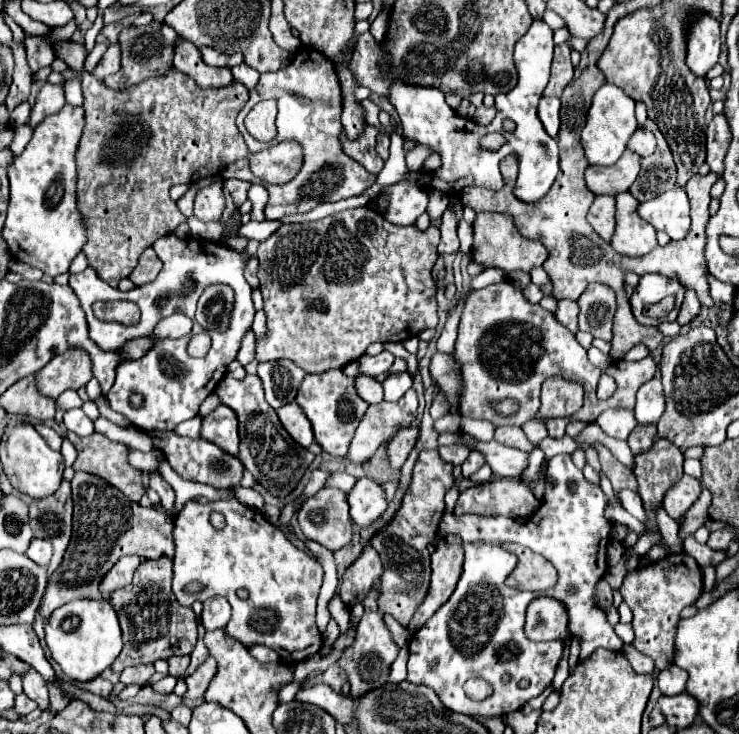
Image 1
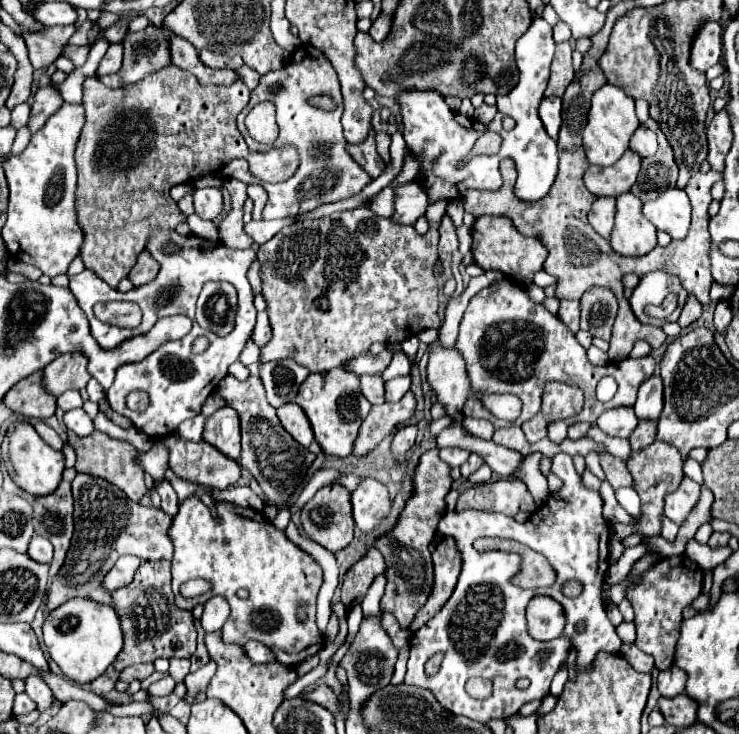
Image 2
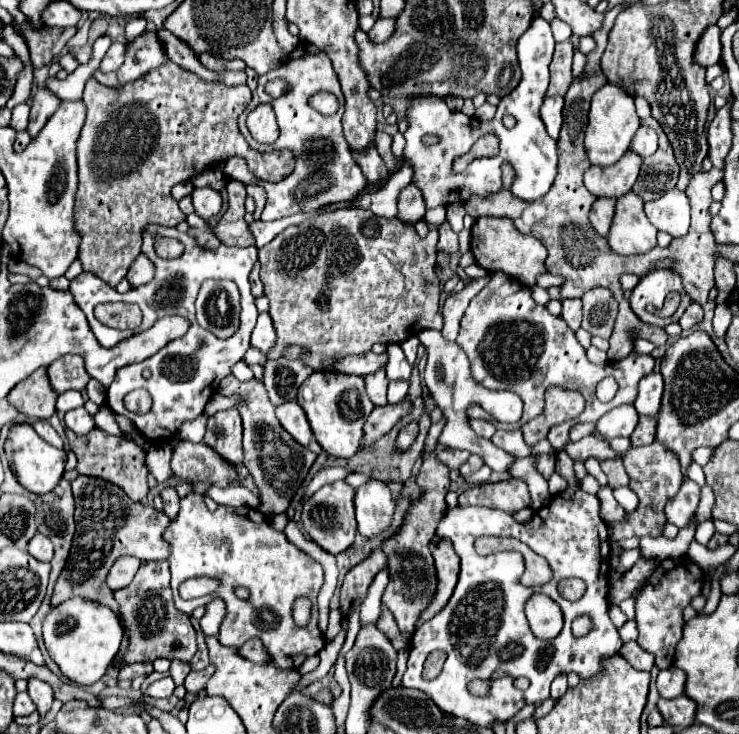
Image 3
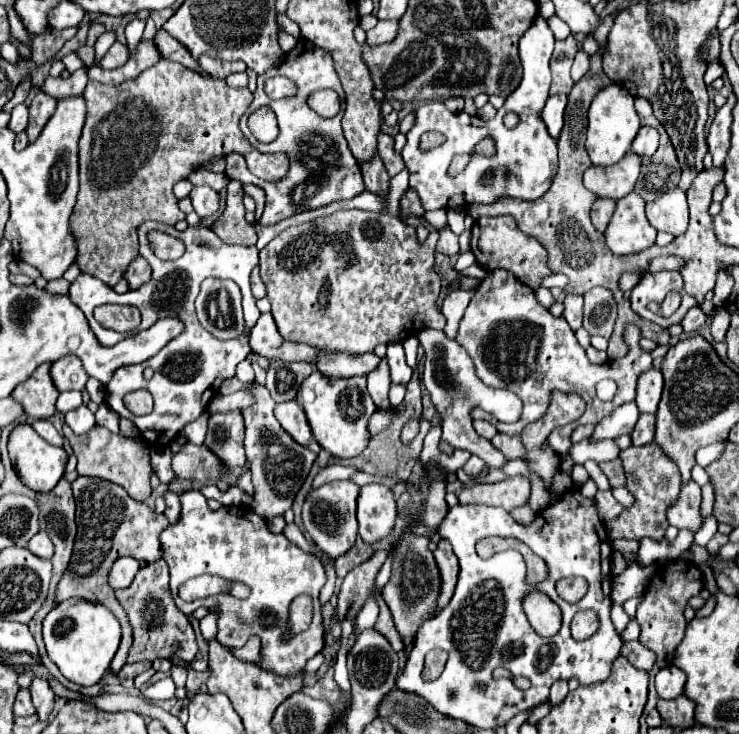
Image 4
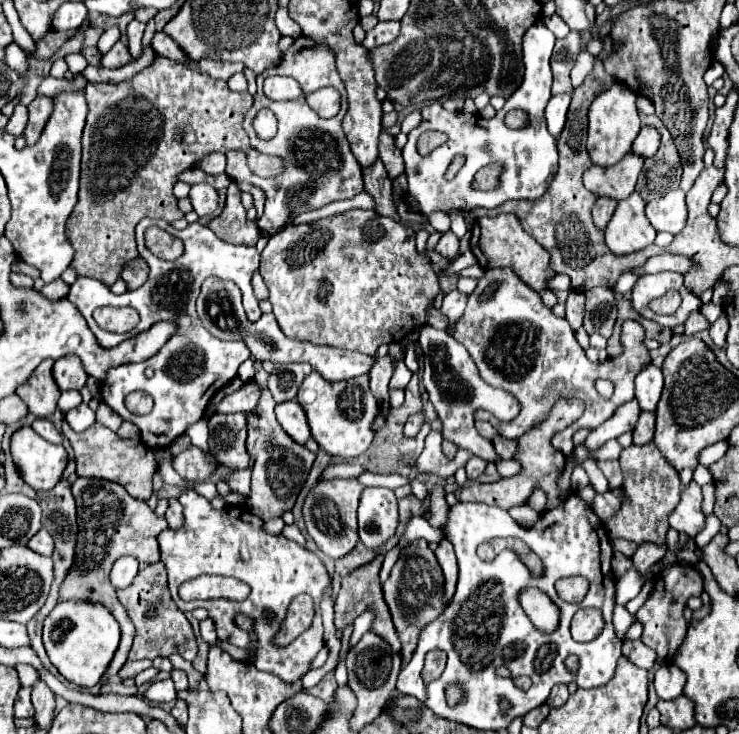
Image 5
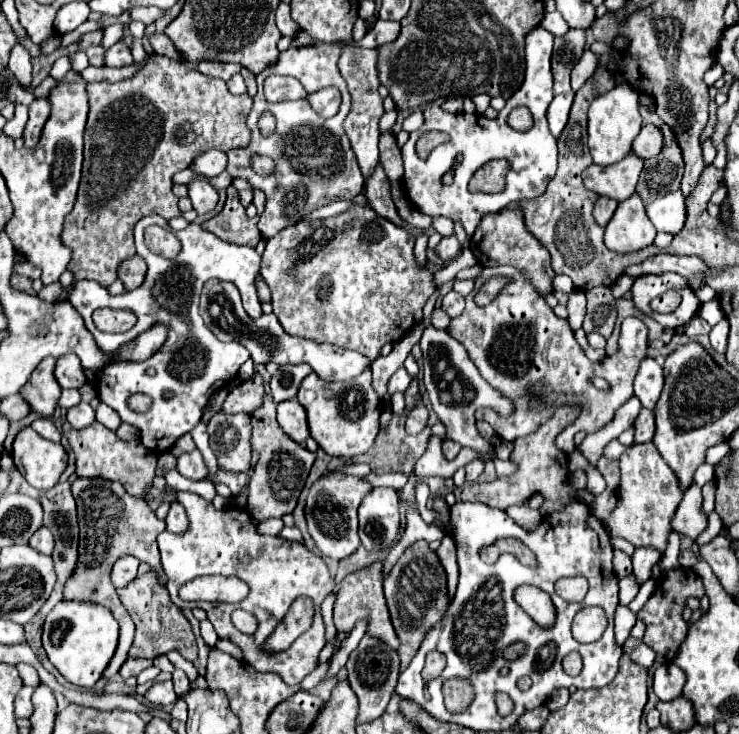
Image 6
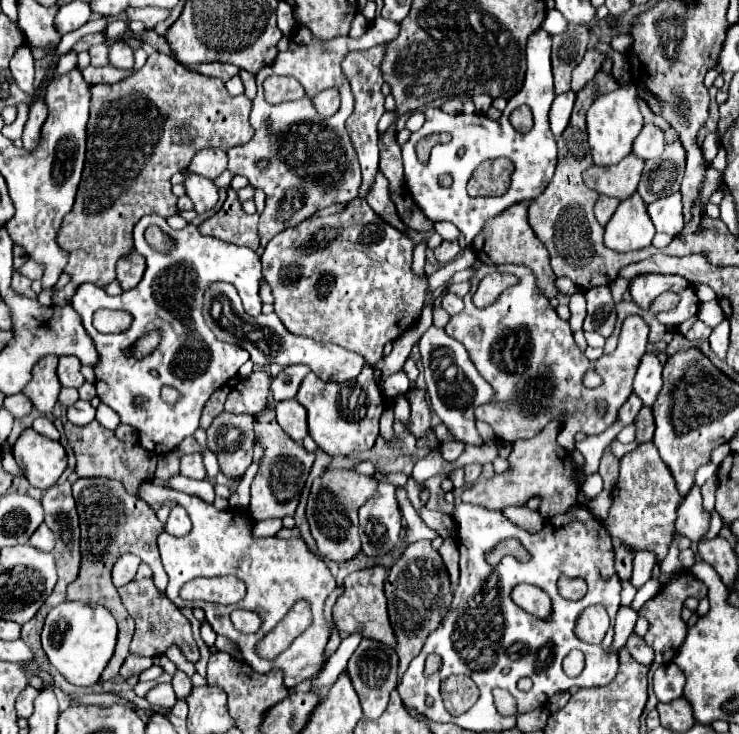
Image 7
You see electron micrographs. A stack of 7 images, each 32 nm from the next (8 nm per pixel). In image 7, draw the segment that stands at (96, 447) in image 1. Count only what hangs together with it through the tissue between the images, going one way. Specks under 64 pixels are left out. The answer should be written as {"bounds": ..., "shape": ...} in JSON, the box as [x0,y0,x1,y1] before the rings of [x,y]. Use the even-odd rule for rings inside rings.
{"bounds":[64,422,156,494],"shape":[[[72,422],[64,424],[64,432],[68,444],[76,454],[76,474],[78,476],[102,476],[120,480],[126,486],[128,494],[136,494],[138,486],[154,474],[156,456],[146,452],[138,444],[126,444],[114,436],[112,430],[104,428],[100,422],[90,422],[86,426],[72,426]]]}

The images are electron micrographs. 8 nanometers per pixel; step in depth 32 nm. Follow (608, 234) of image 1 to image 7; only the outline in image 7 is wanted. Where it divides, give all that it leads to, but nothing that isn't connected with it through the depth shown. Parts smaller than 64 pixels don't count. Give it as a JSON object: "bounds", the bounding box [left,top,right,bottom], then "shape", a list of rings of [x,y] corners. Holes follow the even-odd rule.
{"bounds":[594,196,620,226],"shape":[[[600,196],[600,198],[598,198],[594,212],[596,212],[596,218],[598,218],[598,222],[600,222],[602,226],[606,226],[606,222],[610,220],[610,216],[614,214],[614,210],[616,210],[618,204],[620,204],[618,198],[610,198],[610,196]]]}

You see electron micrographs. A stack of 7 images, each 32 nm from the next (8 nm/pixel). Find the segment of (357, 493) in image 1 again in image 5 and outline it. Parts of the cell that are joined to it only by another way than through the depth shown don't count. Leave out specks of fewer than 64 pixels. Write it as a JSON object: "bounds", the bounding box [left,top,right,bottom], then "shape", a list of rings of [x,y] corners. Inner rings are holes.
{"bounds":[358,488,398,550],"shape":[[[366,488],[358,506],[360,540],[368,550],[380,550],[396,534],[398,500],[390,488]]]}

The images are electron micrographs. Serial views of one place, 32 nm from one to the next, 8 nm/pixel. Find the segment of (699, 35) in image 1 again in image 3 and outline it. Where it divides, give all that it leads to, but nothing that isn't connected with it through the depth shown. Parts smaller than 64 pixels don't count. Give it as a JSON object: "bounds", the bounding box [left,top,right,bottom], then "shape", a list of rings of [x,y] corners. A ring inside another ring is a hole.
{"bounds":[696,26,722,68],"shape":[[[716,26],[708,28],[702,36],[702,42],[698,42],[698,48],[696,48],[696,62],[704,68],[720,62],[720,52],[722,52],[722,46],[720,46],[720,30]]]}

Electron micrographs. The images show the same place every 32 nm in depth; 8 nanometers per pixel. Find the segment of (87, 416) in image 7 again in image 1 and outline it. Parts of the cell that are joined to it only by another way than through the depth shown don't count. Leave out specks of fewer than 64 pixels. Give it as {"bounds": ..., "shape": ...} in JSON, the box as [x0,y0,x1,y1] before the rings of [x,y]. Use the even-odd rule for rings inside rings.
{"bounds":[64,408,94,436],"shape":[[[74,408],[70,412],[64,414],[64,424],[70,432],[78,434],[78,436],[90,436],[94,432],[94,424],[92,420],[82,412],[82,408]]]}

